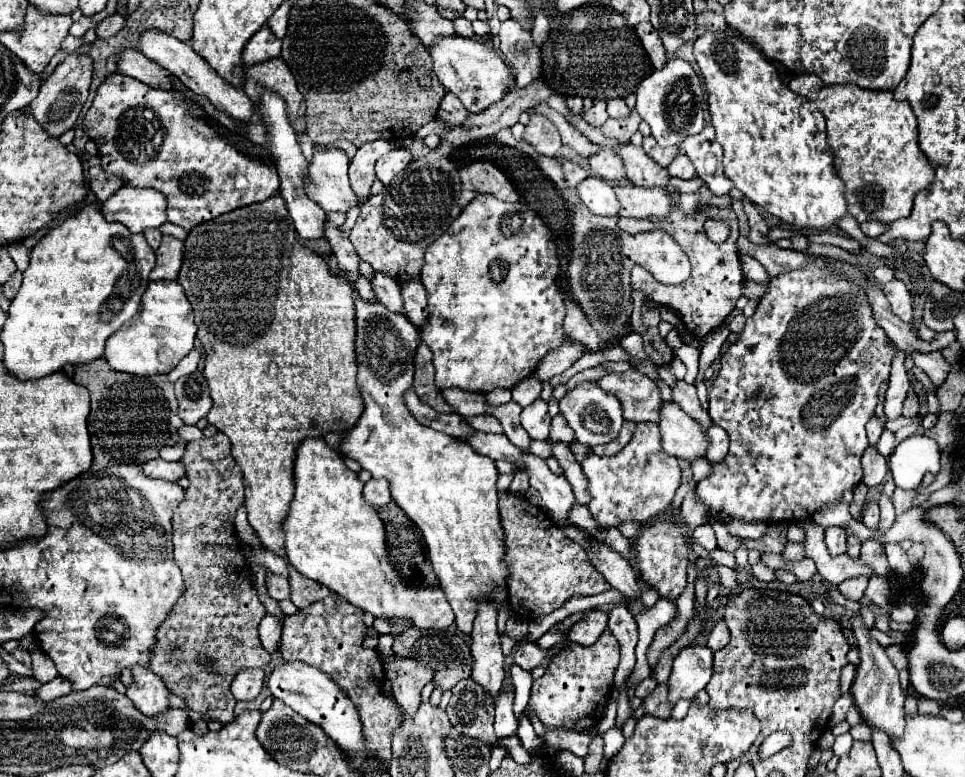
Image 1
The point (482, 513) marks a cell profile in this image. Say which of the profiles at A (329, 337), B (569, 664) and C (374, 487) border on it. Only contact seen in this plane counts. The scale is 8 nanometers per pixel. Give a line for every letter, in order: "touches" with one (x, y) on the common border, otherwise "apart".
A: touches (356, 365)
B: apart
C: touches (388, 485)

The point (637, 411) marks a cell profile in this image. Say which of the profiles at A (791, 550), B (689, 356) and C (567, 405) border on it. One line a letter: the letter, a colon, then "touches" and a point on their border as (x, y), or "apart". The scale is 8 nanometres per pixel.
A: apart
B: apart
C: touches (614, 395)

